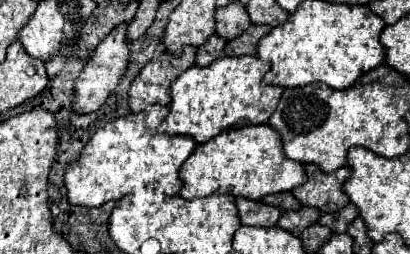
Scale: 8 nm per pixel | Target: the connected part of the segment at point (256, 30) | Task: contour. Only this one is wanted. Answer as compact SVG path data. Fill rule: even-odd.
M251 25L251 29L247 29L243 35L239 35L237 39L227 41L225 55L255 55L257 53L257 43L267 33L271 33L271 27L267 27L267 25Z

